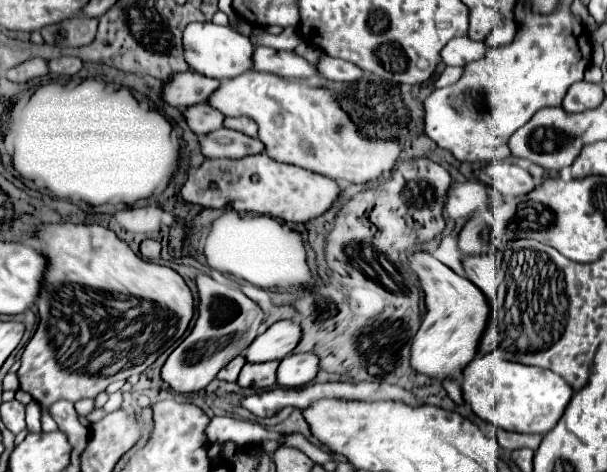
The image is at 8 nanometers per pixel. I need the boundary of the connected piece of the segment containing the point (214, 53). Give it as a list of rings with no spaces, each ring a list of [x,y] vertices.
[[[206,21],[206,23],[190,23],[184,31],[184,57],[194,71],[206,77],[212,77],[218,81],[234,79],[252,69],[254,65],[252,55],[254,55],[254,45],[250,37],[240,35],[230,27],[222,27],[212,21]]]

